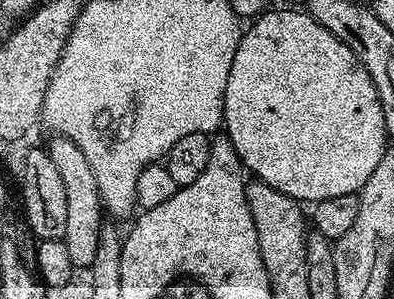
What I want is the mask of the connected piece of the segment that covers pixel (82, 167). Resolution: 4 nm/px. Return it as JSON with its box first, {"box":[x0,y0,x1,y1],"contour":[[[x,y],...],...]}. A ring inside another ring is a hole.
{"box":[47,135,103,269],"contour":[[[53,135],[50,140],[47,150],[57,172],[63,176],[63,190],[67,196],[67,233],[64,237],[67,254],[70,255],[74,268],[89,269],[95,261],[95,249],[99,249],[99,229],[103,222],[99,181],[95,181],[95,173],[91,173],[91,164],[87,157],[83,157],[83,149],[79,149],[75,141],[62,135]]]}

